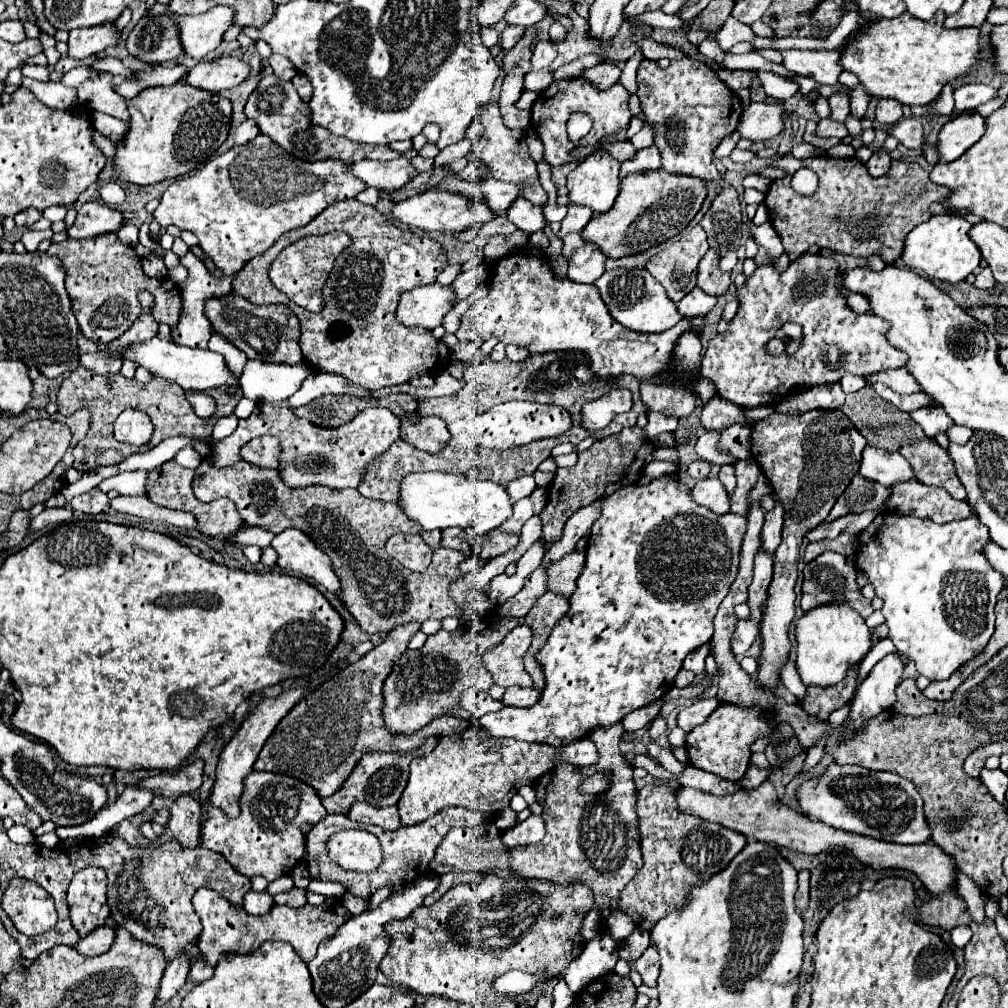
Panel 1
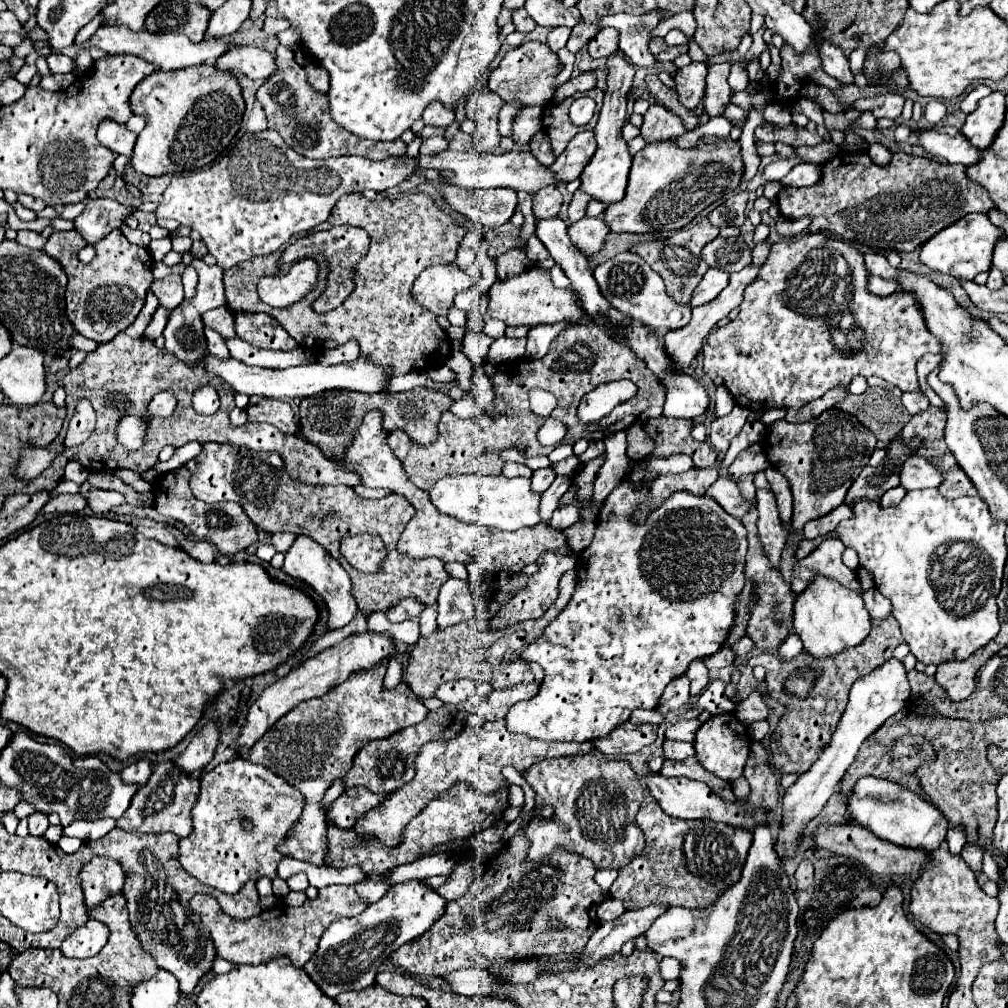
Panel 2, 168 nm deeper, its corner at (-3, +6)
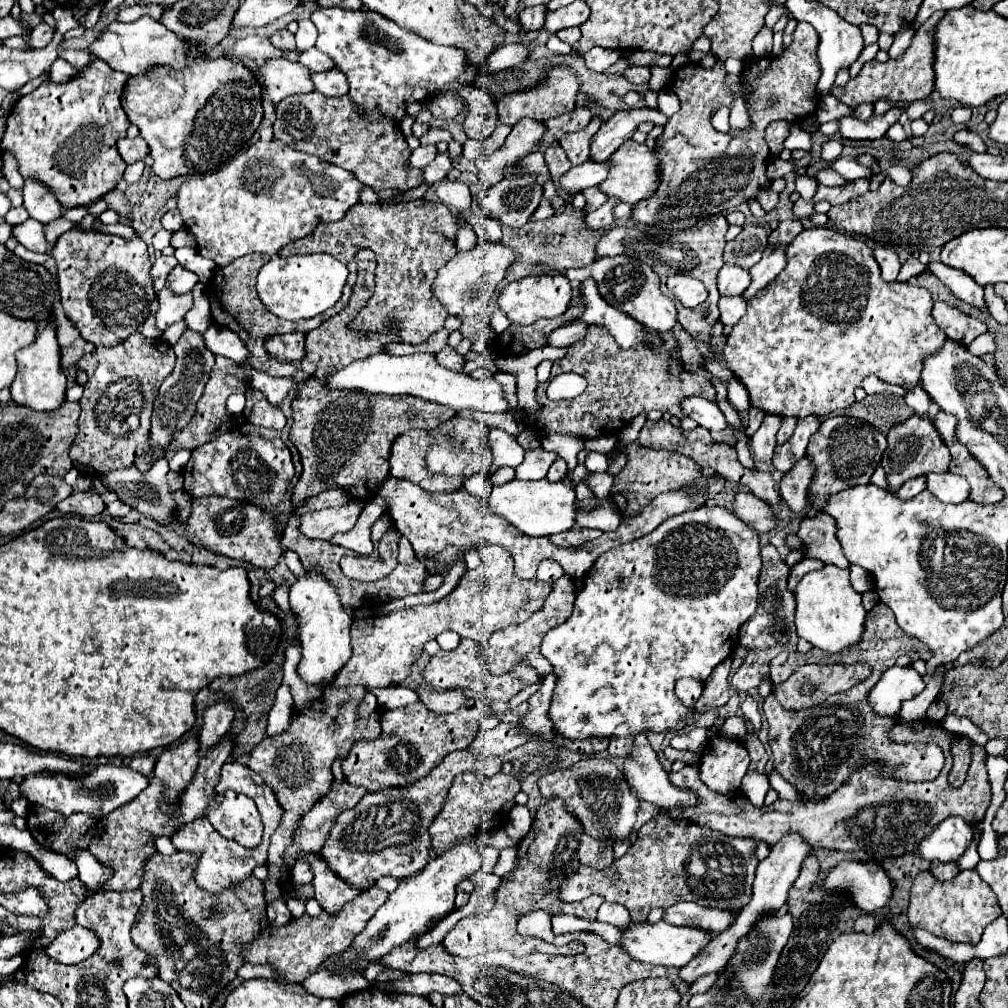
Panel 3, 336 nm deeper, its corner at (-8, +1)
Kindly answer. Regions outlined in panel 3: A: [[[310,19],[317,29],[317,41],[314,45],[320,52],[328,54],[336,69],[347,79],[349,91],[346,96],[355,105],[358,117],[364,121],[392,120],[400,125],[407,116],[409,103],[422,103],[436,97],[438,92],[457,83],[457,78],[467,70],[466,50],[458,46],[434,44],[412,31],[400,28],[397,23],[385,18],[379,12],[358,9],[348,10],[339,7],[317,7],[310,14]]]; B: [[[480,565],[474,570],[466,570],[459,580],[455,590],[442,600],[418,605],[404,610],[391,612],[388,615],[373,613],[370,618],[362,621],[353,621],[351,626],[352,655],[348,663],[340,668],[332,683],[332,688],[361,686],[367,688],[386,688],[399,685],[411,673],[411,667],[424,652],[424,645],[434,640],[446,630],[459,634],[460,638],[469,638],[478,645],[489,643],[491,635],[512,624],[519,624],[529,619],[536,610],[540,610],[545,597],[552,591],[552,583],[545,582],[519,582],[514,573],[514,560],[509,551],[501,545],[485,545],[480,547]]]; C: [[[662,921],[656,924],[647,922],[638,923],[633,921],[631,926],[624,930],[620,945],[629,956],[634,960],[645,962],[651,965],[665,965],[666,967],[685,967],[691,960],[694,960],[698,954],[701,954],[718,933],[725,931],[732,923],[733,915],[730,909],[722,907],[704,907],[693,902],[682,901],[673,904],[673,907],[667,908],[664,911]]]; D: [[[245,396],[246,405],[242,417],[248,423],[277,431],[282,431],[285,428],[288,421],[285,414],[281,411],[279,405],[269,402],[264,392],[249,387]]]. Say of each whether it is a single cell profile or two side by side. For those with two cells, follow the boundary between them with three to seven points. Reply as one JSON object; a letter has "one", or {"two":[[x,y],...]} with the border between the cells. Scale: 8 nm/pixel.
{"A":"one","B":"one","C":{"two":[[662,921],[664,920],[674,925],[688,924],[716,934]]},"D":"one"}

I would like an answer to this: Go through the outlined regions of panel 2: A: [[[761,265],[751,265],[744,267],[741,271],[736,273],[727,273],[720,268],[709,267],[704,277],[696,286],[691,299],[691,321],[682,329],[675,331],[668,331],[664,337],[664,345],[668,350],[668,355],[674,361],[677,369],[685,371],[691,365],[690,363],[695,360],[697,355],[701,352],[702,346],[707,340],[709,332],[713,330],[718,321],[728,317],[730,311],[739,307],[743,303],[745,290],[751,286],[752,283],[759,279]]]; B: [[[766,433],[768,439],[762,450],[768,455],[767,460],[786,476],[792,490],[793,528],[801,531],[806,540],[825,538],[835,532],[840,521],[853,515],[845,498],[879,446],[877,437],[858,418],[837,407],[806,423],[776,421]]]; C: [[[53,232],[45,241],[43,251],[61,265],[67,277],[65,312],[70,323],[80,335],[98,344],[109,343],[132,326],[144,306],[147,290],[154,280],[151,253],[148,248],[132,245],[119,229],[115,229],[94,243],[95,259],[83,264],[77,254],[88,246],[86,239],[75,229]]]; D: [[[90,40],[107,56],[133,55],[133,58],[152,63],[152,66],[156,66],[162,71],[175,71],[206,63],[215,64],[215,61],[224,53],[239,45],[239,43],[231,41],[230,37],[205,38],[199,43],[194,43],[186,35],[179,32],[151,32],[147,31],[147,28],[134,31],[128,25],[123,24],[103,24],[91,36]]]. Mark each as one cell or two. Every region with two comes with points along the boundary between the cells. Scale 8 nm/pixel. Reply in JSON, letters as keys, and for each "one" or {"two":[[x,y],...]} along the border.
{"A":{"two":[[730,274],[727,284],[713,299],[691,308]]},"B":{"two":[[844,504],[839,504],[825,514],[813,518],[802,528],[802,531]]},"C":"one","D":"one"}

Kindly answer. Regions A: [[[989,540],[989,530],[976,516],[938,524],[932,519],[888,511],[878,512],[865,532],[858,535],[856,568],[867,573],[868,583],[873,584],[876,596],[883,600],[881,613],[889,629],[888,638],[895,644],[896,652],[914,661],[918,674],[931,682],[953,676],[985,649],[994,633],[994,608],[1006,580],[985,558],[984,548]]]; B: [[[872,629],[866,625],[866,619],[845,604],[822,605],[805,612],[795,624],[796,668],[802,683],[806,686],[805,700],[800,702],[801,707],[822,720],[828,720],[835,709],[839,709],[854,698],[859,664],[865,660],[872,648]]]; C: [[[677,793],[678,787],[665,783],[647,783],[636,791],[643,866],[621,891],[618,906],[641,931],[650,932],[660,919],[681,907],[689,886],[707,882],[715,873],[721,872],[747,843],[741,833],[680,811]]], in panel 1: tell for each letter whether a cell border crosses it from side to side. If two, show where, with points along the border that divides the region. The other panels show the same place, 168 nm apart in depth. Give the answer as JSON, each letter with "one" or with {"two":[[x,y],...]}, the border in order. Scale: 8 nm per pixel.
{"A":"one","B":{"two":[[856,667],[837,684],[827,687],[806,688]]},"C":"one"}

